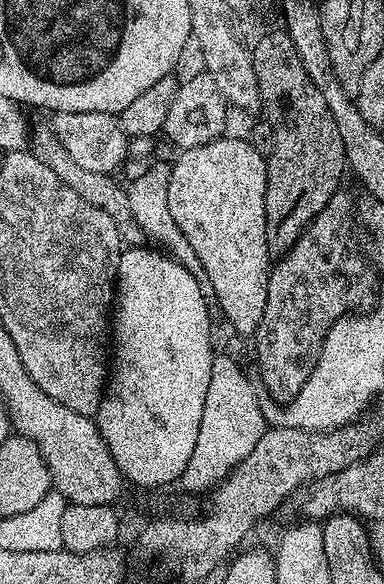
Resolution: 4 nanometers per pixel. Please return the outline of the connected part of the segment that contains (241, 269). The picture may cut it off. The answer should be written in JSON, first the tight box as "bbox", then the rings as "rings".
{"bbox":[168,136,270,336],"rings":[[[221,136],[215,138],[212,142],[207,142],[206,144],[202,144],[201,146],[195,146],[194,148],[190,148],[189,150],[180,150],[177,153],[176,162],[173,161],[171,163],[172,171],[170,172],[170,196],[168,198],[168,202],[170,204],[170,216],[174,216],[174,224],[178,224],[178,228],[182,228],[182,232],[186,236],[186,240],[190,240],[190,245],[194,248],[194,252],[198,256],[198,260],[202,260],[202,268],[206,268],[206,282],[210,287],[211,297],[214,299],[216,297],[216,302],[220,305],[220,310],[224,313],[224,318],[229,322],[230,325],[233,326],[234,329],[237,330],[240,334],[248,334],[248,336],[255,335],[256,329],[258,328],[258,324],[262,320],[262,312],[266,308],[266,292],[268,291],[268,272],[270,269],[270,255],[268,253],[268,241],[266,240],[266,172],[268,171],[268,164],[265,158],[265,155],[261,153],[257,147],[253,146],[251,141],[247,137],[244,138],[228,138],[229,136]]]}

